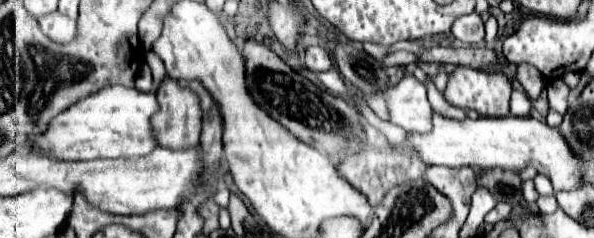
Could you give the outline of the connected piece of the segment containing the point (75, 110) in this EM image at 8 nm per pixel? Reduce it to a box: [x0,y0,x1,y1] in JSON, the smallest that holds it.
[37,85,159,161]

